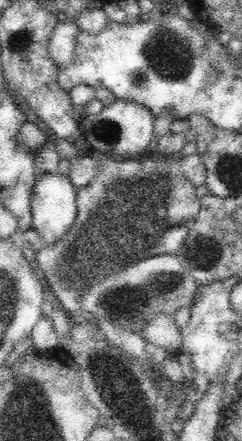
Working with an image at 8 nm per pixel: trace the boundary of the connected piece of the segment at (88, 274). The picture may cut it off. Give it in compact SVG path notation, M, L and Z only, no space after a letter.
M144 151L134 159L100 159L100 168L94 181L78 188L76 203L78 213L76 221L62 239L62 243L45 245L37 252L36 269L41 277L46 275L50 289L58 297L56 303L63 305L69 319L79 321L83 311L79 304L79 295L83 289L103 278L104 275L126 267L128 263L138 263L140 259L152 255L172 254L182 245L190 228L194 225L201 205L196 196L196 186L186 177L180 168L180 158L174 155L157 155Z

